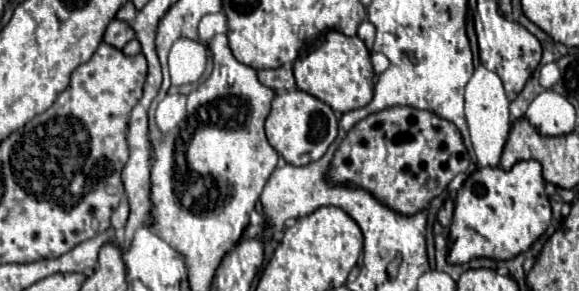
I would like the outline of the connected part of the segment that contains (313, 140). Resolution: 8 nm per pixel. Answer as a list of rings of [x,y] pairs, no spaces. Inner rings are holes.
[[[298,89],[274,97],[272,111],[266,119],[266,137],[268,143],[286,159],[286,163],[302,167],[312,161],[318,161],[326,153],[330,143],[336,139],[336,133],[338,119],[334,111],[320,99]]]

